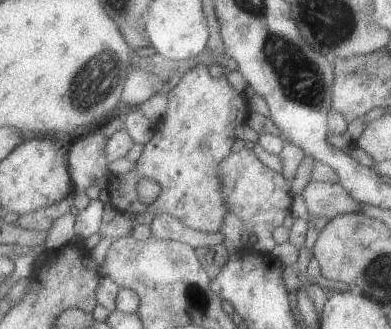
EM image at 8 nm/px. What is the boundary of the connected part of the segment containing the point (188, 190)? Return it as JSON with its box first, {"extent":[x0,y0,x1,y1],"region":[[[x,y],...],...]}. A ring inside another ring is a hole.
{"extent":[106,63,250,233],"region":[[[199,63],[192,69],[185,71],[180,83],[170,93],[170,107],[165,120],[157,126],[155,138],[147,146],[139,166],[128,173],[114,175],[109,182],[106,192],[110,202],[117,210],[133,213],[135,216],[153,212],[158,215],[173,215],[180,218],[184,225],[206,233],[220,233],[225,228],[227,218],[219,218],[219,202],[225,202],[221,198],[207,198],[211,194],[211,186],[207,182],[219,182],[222,179],[222,162],[233,154],[233,146],[237,144],[237,128],[246,124],[250,114],[249,92],[239,92],[231,85],[227,73],[220,77],[213,76],[209,65]],[[142,179],[157,179],[163,185],[164,191],[157,199],[155,205],[147,205],[140,195],[139,185]]]}

